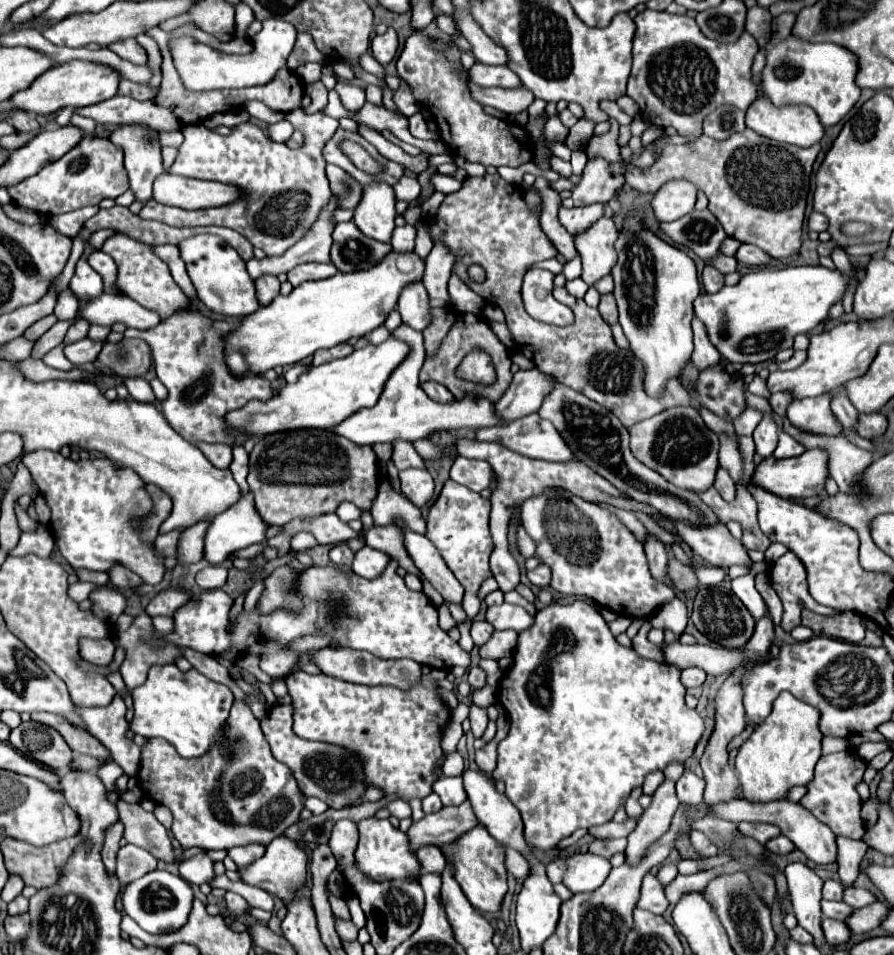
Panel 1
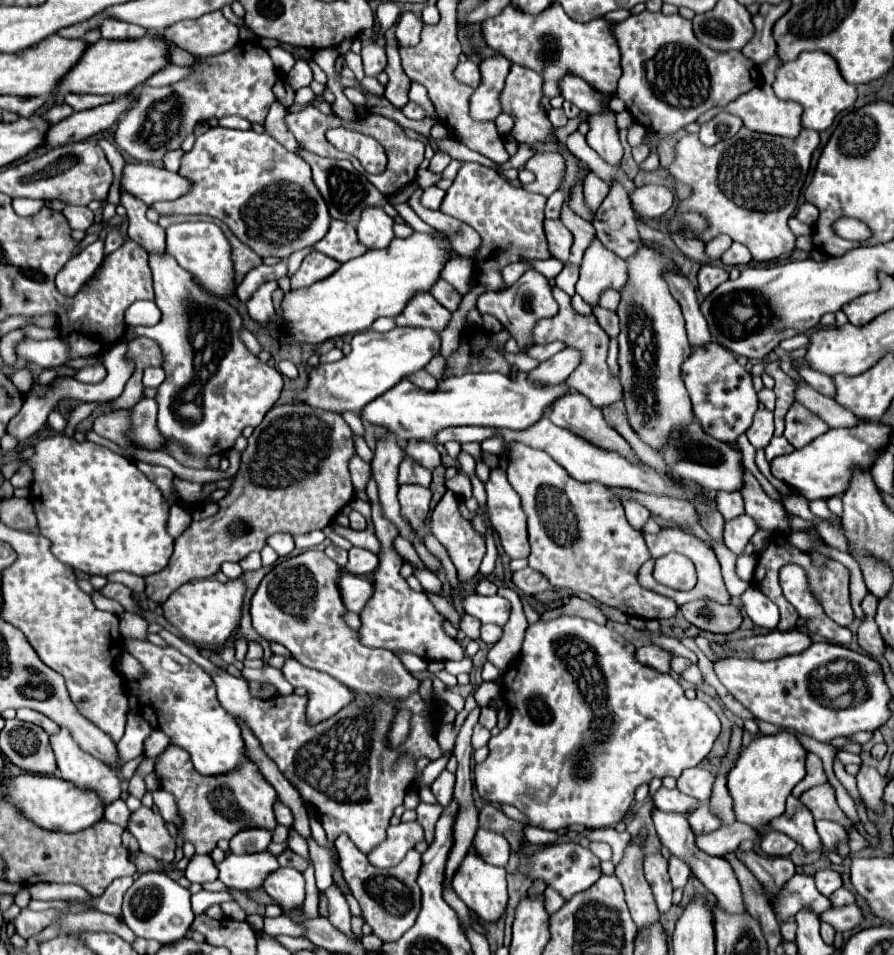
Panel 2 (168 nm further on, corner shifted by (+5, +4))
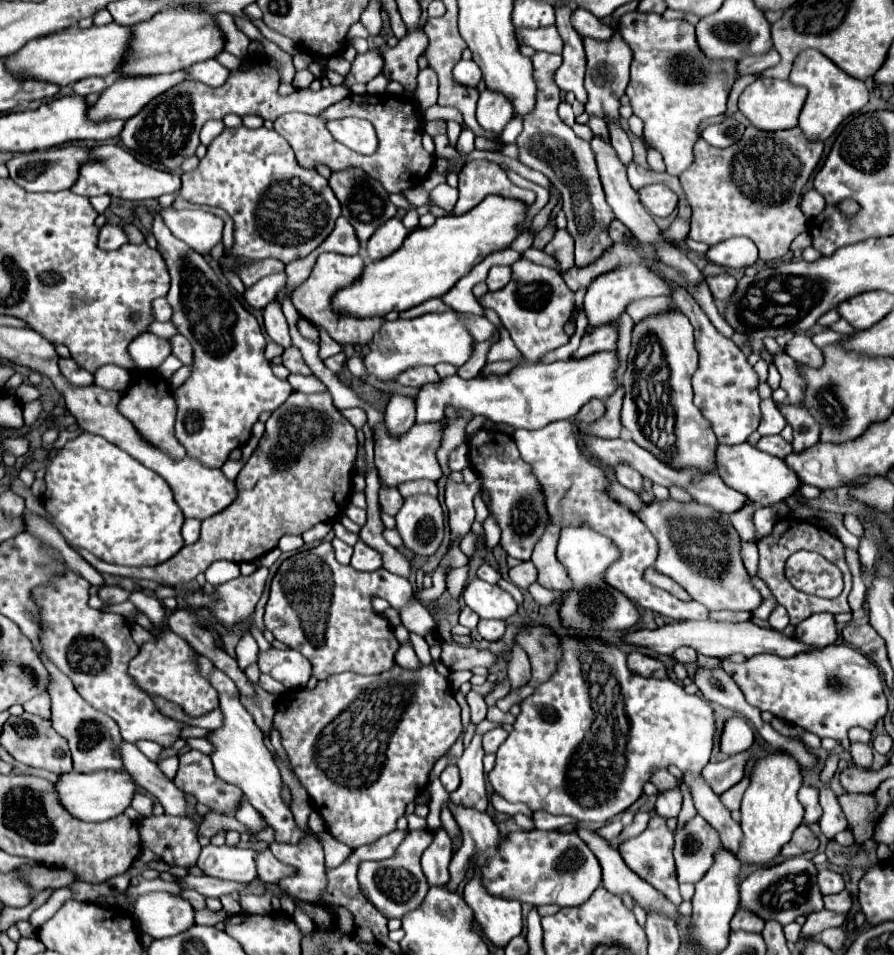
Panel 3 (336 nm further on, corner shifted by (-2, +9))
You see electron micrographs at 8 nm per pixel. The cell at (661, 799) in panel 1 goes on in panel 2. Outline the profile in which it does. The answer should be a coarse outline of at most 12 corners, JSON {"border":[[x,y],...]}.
{"border":[[631,843],[615,875],[639,931],[657,923],[641,845]]}

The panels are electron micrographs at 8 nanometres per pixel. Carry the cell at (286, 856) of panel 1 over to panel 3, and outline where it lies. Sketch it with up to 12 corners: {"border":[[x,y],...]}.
{"border":[[204,846],[204,874],[252,882],[256,850]]}

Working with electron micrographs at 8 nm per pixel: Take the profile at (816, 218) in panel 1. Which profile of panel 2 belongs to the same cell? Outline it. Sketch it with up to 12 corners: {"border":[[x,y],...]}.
{"border":[[803,203],[795,217],[815,225],[819,211],[813,203]]}

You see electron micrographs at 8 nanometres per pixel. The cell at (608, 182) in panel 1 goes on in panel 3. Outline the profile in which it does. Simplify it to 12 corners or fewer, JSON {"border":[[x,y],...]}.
{"border":[[584,38],[586,112],[620,120],[632,50]]}

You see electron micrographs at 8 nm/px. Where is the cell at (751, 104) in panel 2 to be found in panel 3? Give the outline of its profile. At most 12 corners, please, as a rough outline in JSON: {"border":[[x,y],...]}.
{"border":[[758,78],[738,110],[760,130],[798,126],[806,88]]}

